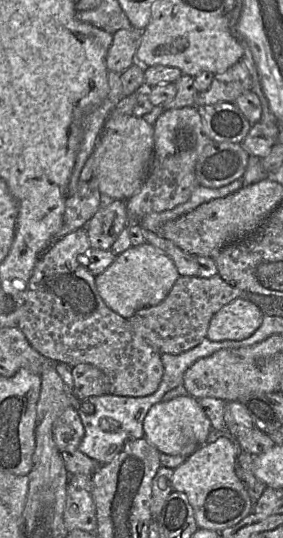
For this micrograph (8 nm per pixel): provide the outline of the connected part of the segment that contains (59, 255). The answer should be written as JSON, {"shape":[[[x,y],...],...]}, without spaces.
{"shape":[[[81,227],[60,240],[55,240],[40,256],[30,277],[24,311],[18,327],[25,337],[43,356],[70,367],[91,364],[108,378],[108,394],[144,397],[154,393],[162,380],[164,368],[162,353],[135,332],[128,319],[111,310],[98,293],[95,276],[85,266],[83,258],[91,248],[87,230]]]}

